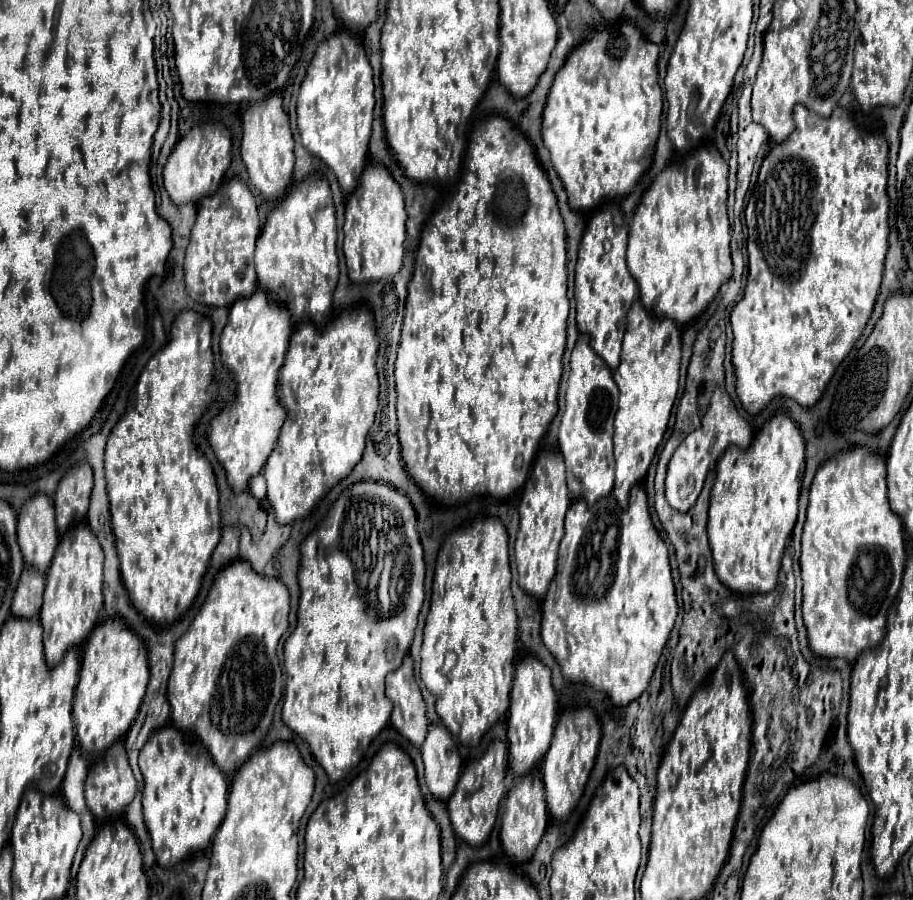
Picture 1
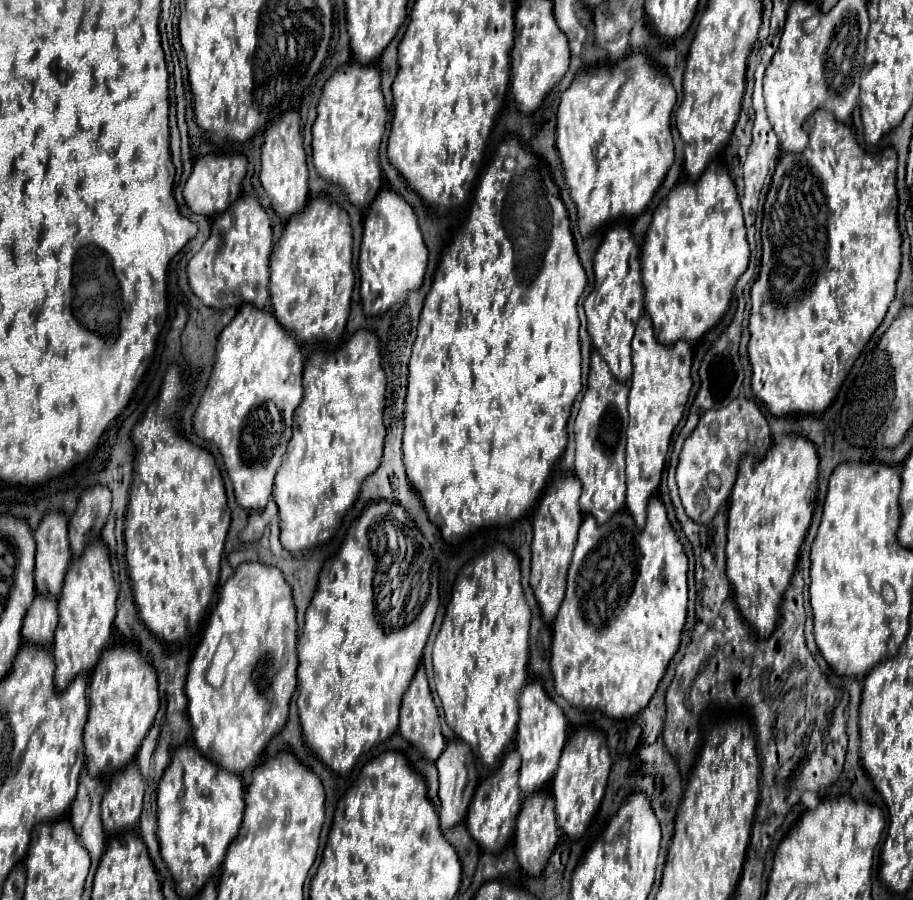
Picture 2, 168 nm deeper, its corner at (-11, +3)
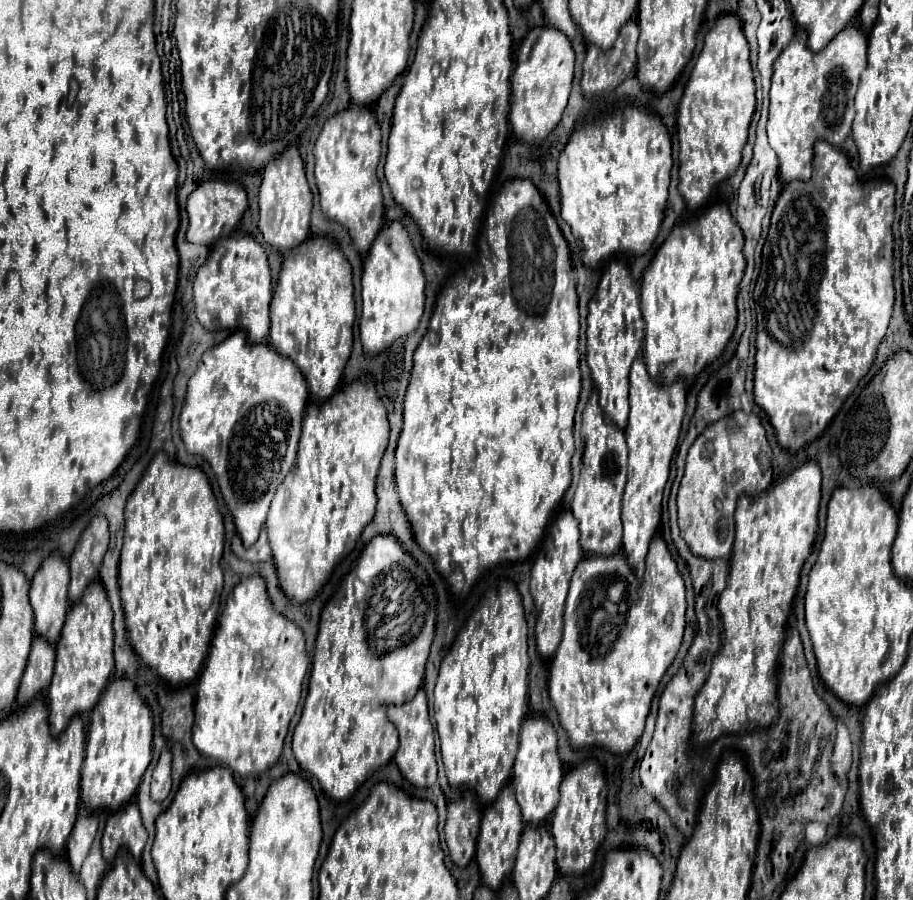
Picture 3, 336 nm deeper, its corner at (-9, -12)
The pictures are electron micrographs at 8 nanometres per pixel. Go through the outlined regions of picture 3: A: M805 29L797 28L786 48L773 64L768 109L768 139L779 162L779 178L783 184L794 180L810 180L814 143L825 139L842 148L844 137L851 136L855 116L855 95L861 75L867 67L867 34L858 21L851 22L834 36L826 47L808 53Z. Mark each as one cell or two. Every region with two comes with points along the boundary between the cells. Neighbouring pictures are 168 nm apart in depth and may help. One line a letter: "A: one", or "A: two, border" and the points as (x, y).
A: one

